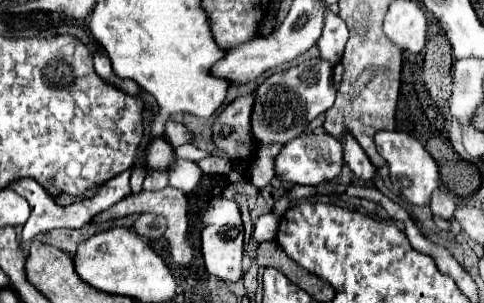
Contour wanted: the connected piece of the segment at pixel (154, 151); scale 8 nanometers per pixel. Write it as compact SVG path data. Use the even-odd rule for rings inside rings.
M164 136L150 140L146 148L146 170L170 170L174 166L174 148Z

